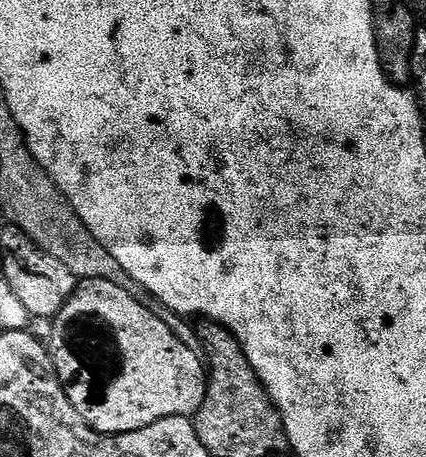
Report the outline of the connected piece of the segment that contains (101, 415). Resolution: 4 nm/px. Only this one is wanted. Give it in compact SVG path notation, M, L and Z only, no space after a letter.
M89 279L88 281L79 281L76 284L71 298L61 307L61 311L50 322L51 341L49 340L49 352L51 362L55 368L55 373L59 376L59 382L63 385L65 395L69 403L81 415L81 419L90 429L95 429L99 433L128 433L129 431L141 431L141 427L149 427L149 423L157 423L157 419L166 417L191 417L201 407L201 403L207 394L207 370L205 362L200 354L189 351L177 335L167 326L166 320L161 316L158 317L153 310L147 309L144 302L133 299L123 288L117 287L117 283L109 283L105 279Z

